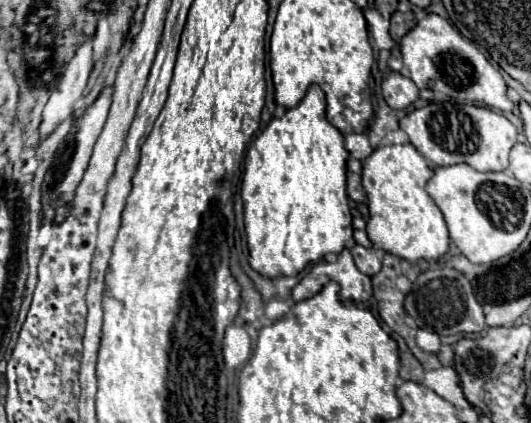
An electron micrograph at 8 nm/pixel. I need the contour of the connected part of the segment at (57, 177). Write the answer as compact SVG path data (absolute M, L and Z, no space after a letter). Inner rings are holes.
M105 87L97 101L85 109L85 113L77 119L77 129L65 137L65 141L59 145L51 167L45 173L45 181L41 187L41 223L63 223L71 211L71 203L75 197L75 189L83 179L83 173L89 167L89 159L93 153L93 145L107 121L109 107L111 107L111 97L113 97L113 87Z

